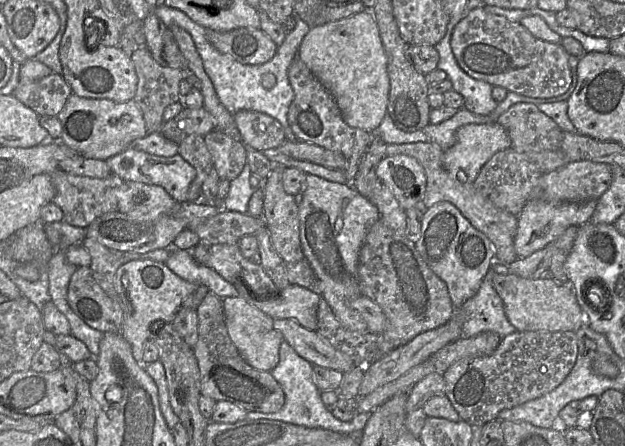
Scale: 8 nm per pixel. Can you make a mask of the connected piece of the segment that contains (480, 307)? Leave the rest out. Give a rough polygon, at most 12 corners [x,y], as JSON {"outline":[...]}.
{"outline":[[492,266],[478,292],[456,310],[460,338],[517,331],[493,287]]}

